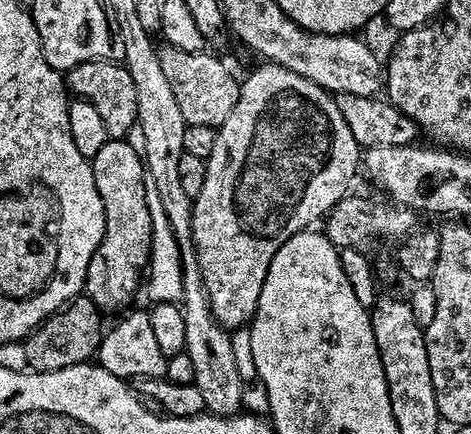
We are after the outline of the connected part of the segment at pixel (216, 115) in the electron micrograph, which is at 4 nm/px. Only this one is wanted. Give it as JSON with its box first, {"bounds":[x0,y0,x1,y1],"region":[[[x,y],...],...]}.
{"bounds":[158,44,240,128],"region":[[[166,44],[158,47],[161,68],[169,79],[169,88],[173,88],[173,96],[181,107],[181,116],[188,127],[211,126],[218,128],[229,116],[233,104],[239,99],[240,83],[235,82],[231,70],[219,58],[207,54],[203,50],[197,52],[181,52],[181,48],[173,48]]]}

